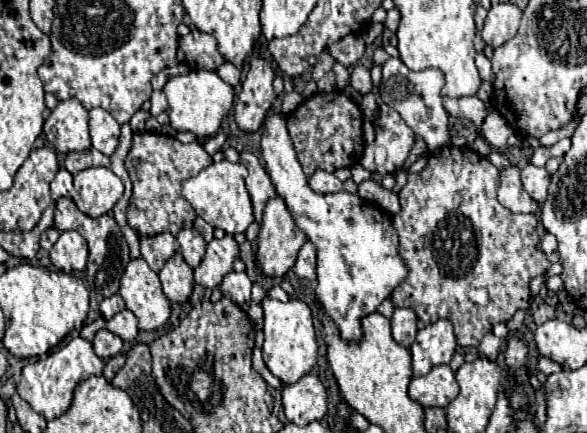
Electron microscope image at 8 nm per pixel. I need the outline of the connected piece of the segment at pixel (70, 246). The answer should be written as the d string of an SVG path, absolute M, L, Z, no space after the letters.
M63 231L49 251L51 263L63 271L83 271L87 265L87 241L77 231Z

